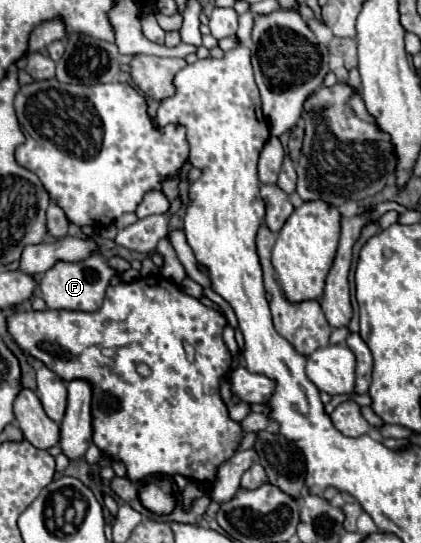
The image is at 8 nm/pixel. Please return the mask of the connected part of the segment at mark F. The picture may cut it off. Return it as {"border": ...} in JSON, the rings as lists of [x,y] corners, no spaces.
{"border":[[[93,254],[91,258],[75,264],[57,262],[51,270],[45,272],[39,288],[41,298],[45,300],[49,310],[81,310],[81,312],[95,312],[103,302],[103,294],[109,286],[109,278],[115,272],[103,262],[101,254]]]}

